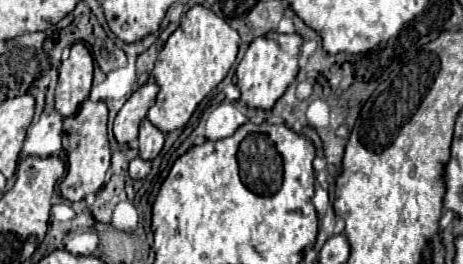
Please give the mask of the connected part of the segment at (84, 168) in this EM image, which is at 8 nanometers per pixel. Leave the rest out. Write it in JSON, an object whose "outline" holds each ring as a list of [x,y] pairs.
{"outline":[[[85,100],[81,104],[81,110],[73,118],[63,120],[63,150],[67,152],[67,176],[60,182],[62,197],[71,202],[77,202],[83,200],[87,195],[97,194],[105,184],[105,176],[107,176],[113,154],[109,140],[107,140],[107,106],[105,106],[105,102]]]}

